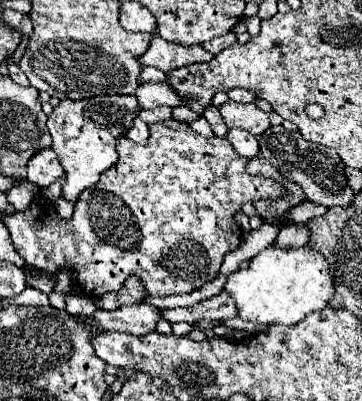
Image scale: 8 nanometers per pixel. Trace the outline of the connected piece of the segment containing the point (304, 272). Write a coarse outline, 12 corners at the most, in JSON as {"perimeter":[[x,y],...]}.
{"perimeter":[[277,247],[229,275],[239,317],[295,325],[333,297],[315,247]]}

